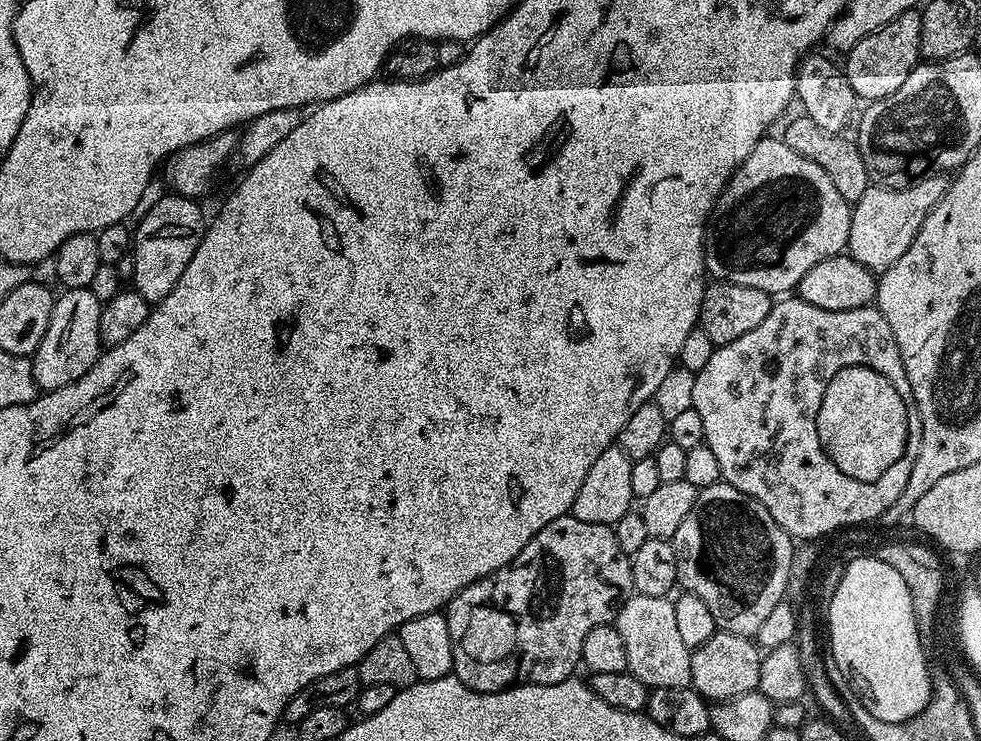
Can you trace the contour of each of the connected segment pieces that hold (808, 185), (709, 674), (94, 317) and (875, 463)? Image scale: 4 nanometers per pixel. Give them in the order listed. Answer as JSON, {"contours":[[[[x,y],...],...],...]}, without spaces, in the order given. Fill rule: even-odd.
{"contours":[[[[765,138],[756,143],[746,162],[738,166],[716,199],[706,229],[704,266],[713,281],[725,280],[731,284],[754,286],[754,290],[769,294],[788,294],[791,288],[792,291],[799,289],[806,270],[818,266],[818,262],[826,262],[826,258],[841,255],[847,249],[852,204],[838,194],[834,182],[830,182],[826,170],[822,170],[818,162],[802,158],[802,154],[790,150],[783,139],[772,139]]],[[[717,630],[707,642],[702,642],[702,646],[691,649],[691,653],[691,687],[695,688],[698,694],[702,694],[705,700],[709,702],[719,702],[721,700],[729,700],[730,698],[738,698],[738,694],[757,691],[762,652],[753,637]]],[[[70,288],[55,297],[50,314],[50,326],[42,334],[42,342],[30,359],[37,389],[53,392],[62,386],[70,386],[82,378],[94,366],[102,351],[98,334],[98,318],[102,302],[94,298],[91,288]]],[[[862,368],[846,370],[836,376],[832,382],[822,412],[820,412],[820,436],[834,460],[848,472],[852,478],[882,478],[890,468],[894,468],[894,460],[916,460],[906,456],[906,450],[920,450],[920,439],[922,434],[912,432],[912,416],[904,413],[904,404],[916,404],[906,402],[906,396],[900,394],[902,388],[896,386],[896,382],[890,376],[884,376],[884,372],[868,372]],[[860,416],[892,416],[889,420],[884,420],[881,424],[871,424],[868,420],[863,420]]]]}

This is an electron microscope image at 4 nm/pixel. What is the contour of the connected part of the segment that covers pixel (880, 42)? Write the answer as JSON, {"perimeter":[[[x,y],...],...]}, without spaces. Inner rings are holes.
{"perimeter":[[[913,10],[894,18],[886,26],[882,26],[874,34],[862,38],[858,46],[854,46],[843,61],[842,67],[850,86],[857,97],[864,102],[879,102],[887,96],[895,96],[899,88],[904,86],[906,78],[921,63],[920,39],[922,38],[922,22],[920,12]]]}

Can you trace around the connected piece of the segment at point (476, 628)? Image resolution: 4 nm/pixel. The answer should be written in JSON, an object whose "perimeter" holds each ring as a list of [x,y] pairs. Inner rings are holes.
{"perimeter":[[[571,514],[554,518],[506,566],[466,586],[446,605],[452,643],[452,672],[475,692],[503,692],[517,684],[557,684],[581,667],[582,642],[594,626],[615,621],[620,605],[633,595],[632,562],[607,524],[582,522]]]}

